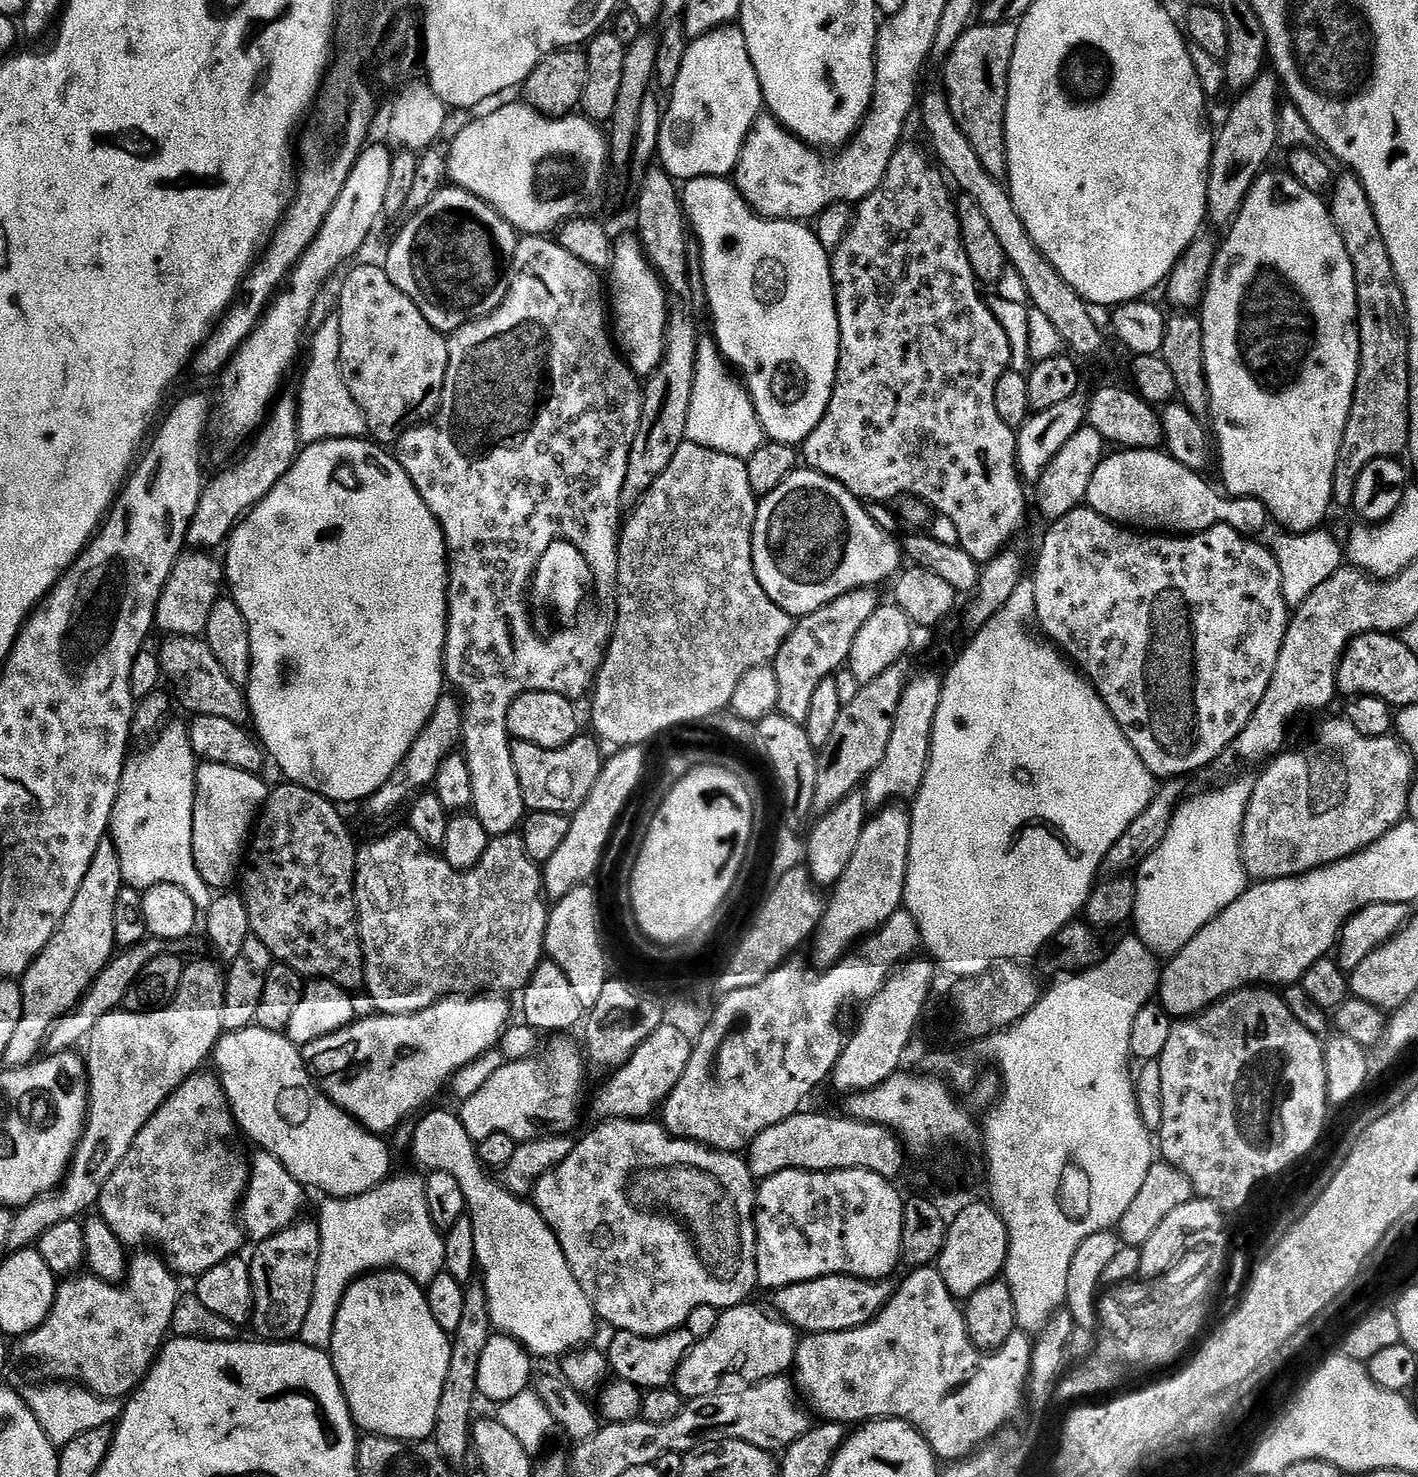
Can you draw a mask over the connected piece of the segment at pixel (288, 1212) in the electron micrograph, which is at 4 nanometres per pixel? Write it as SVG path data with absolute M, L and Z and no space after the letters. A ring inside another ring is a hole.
M260 1150L255 1154L257 1156L250 1160L248 1186L238 1209L238 1219L245 1237L249 1241L259 1242L287 1228L301 1215L300 1207L304 1204L305 1189L288 1173L284 1163L271 1156L267 1150Z

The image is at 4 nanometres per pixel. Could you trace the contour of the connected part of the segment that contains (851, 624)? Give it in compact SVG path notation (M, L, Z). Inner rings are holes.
M875 587L859 588L842 598L834 598L826 606L814 610L808 616L801 616L795 621L792 633L778 650L774 667L778 674L780 699L783 707L796 708L800 714L807 713L811 698L819 684L828 676L839 673L849 663L851 647L862 626L882 605L882 599Z

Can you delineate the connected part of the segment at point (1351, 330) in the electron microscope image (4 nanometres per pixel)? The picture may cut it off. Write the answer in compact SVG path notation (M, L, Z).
M1265 170L1257 176L1248 197L1240 207L1240 215L1232 221L1227 232L1224 245L1222 242L1216 253L1212 272L1203 292L1202 307L1198 312L1204 335L1205 376L1208 379L1211 400L1210 420L1216 423L1214 436L1218 441L1218 468L1220 464L1224 471L1223 487L1229 497L1261 500L1268 508L1271 519L1281 524L1281 529L1289 533L1311 532L1324 524L1328 507L1332 508L1334 504L1336 464L1340 460L1340 447L1344 442L1352 403L1356 397L1356 383L1360 377L1360 298L1356 292L1354 262L1348 253L1344 235L1332 219L1332 210L1325 197L1308 190L1288 170Z

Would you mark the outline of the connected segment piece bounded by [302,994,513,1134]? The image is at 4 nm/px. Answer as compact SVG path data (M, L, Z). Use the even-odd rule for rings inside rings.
M500 994L447 995L417 1012L361 1015L344 1028L307 1045L302 1055L305 1061L310 1062L310 1071L325 1096L329 1096L369 1132L388 1134L391 1128L391 1132L399 1129L411 1112L418 1111L427 1100L438 1095L440 1087L443 1084L445 1087L460 1068L499 1045L513 1019L512 1008L504 1000L507 999ZM451 1028L456 1028L457 1036L453 1052L448 1048L440 1048L443 1040L451 1038Z

